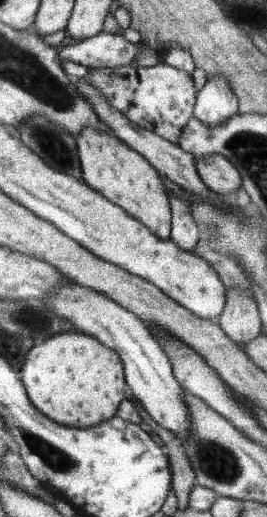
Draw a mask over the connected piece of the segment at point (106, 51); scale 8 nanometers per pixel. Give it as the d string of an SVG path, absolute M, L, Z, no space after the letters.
M102 31L74 45L62 45L59 57L92 68L116 67L132 63L143 49L146 49L144 41L134 44L122 35Z

